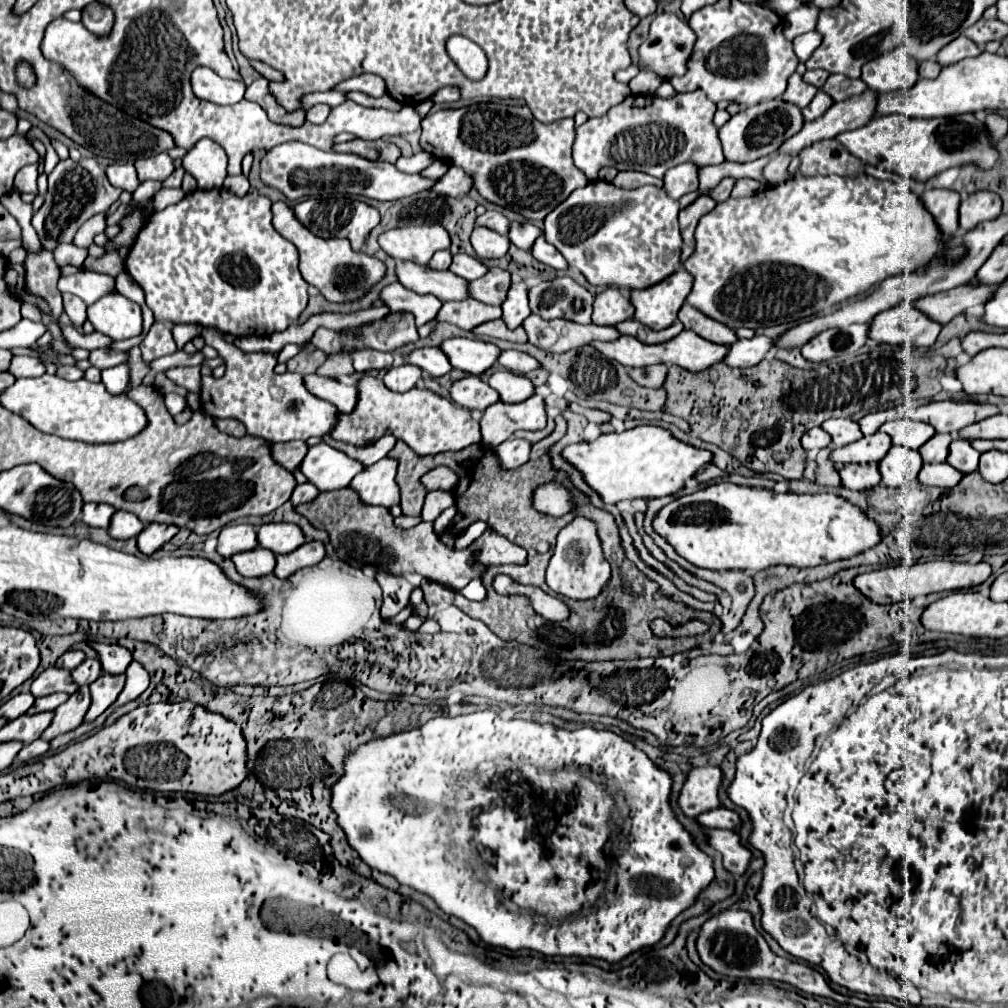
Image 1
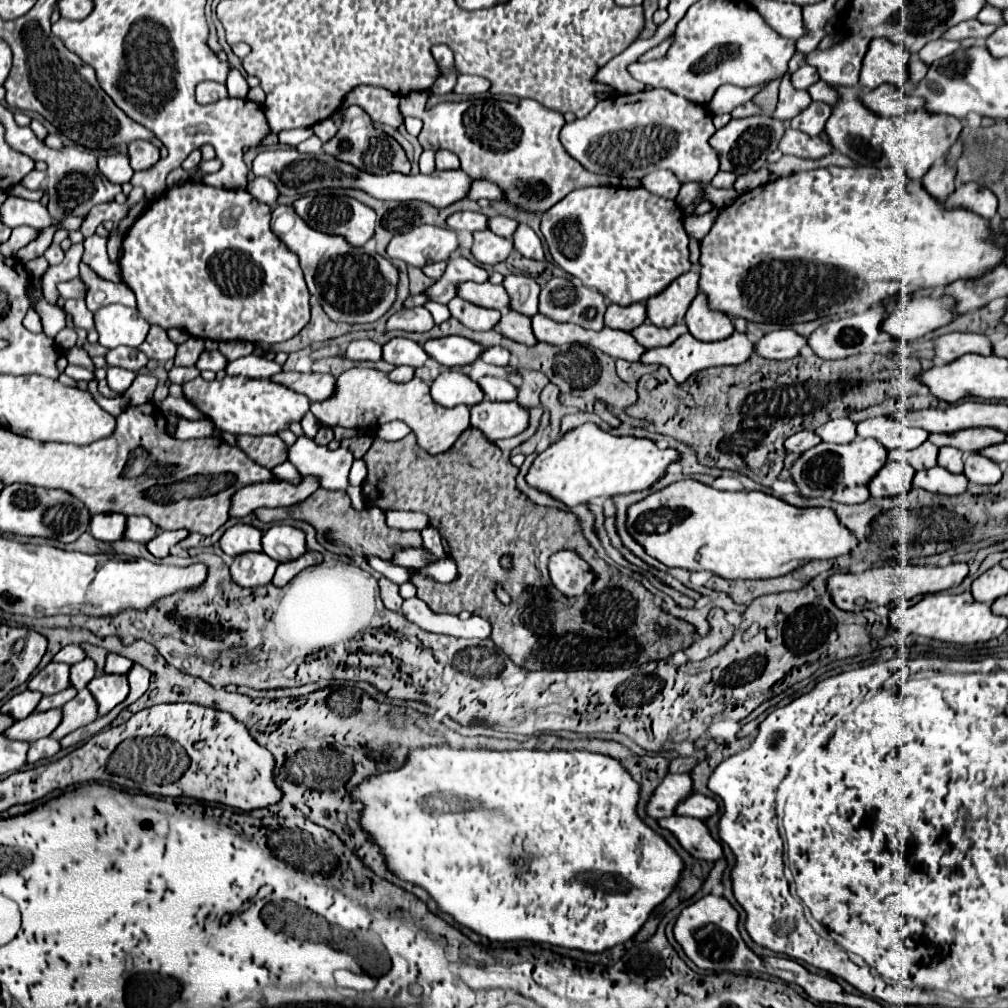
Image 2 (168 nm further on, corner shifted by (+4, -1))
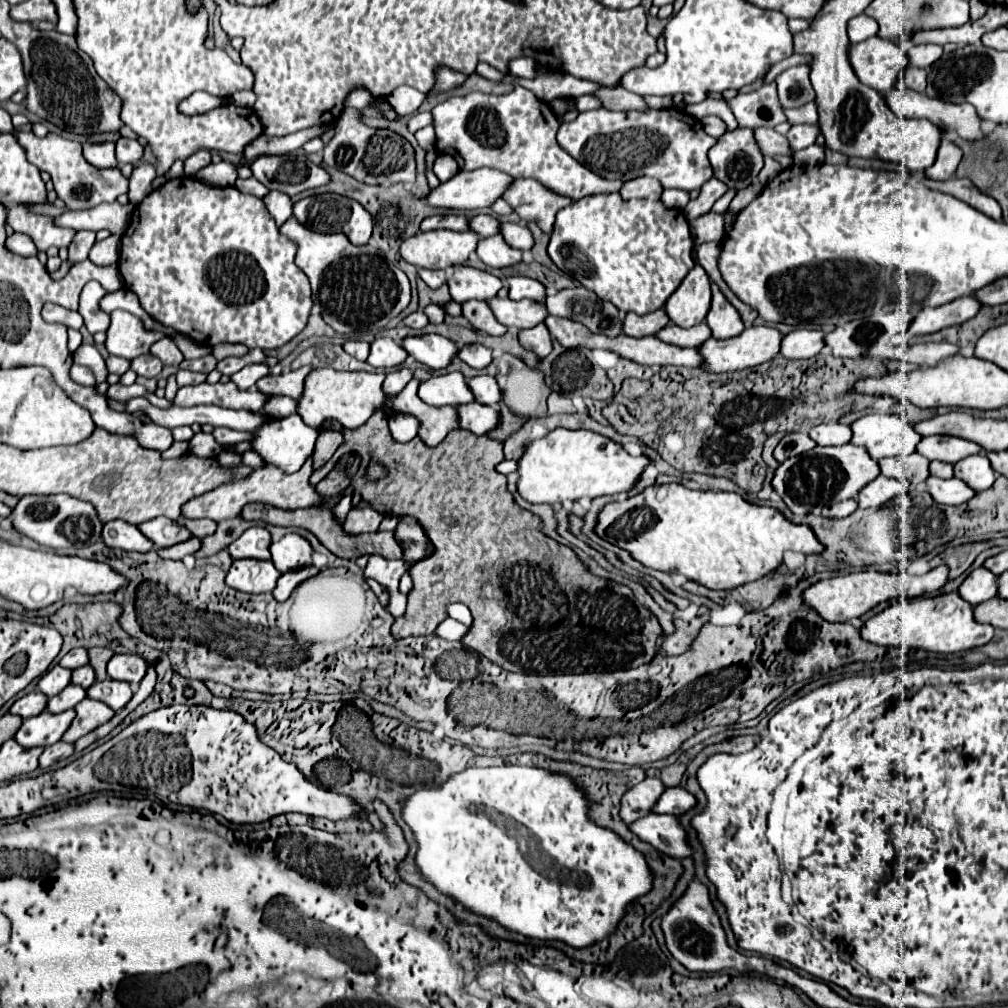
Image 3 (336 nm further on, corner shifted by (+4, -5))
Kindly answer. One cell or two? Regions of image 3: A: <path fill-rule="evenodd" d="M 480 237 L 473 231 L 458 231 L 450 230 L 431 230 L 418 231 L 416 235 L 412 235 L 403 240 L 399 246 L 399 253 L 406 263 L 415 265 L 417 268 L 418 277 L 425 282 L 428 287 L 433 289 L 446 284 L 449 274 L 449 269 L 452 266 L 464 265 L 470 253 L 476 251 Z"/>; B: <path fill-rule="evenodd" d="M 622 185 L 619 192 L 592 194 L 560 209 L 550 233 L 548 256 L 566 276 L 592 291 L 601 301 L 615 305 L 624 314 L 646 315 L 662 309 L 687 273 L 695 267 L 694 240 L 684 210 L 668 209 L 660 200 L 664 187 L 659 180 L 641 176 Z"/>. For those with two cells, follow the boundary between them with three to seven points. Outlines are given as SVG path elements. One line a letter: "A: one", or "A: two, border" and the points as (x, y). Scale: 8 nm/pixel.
A: two, border (417, 269), (423, 267), (448, 270)
B: two, border (617, 192), (626, 199), (650, 198), (659, 200)

